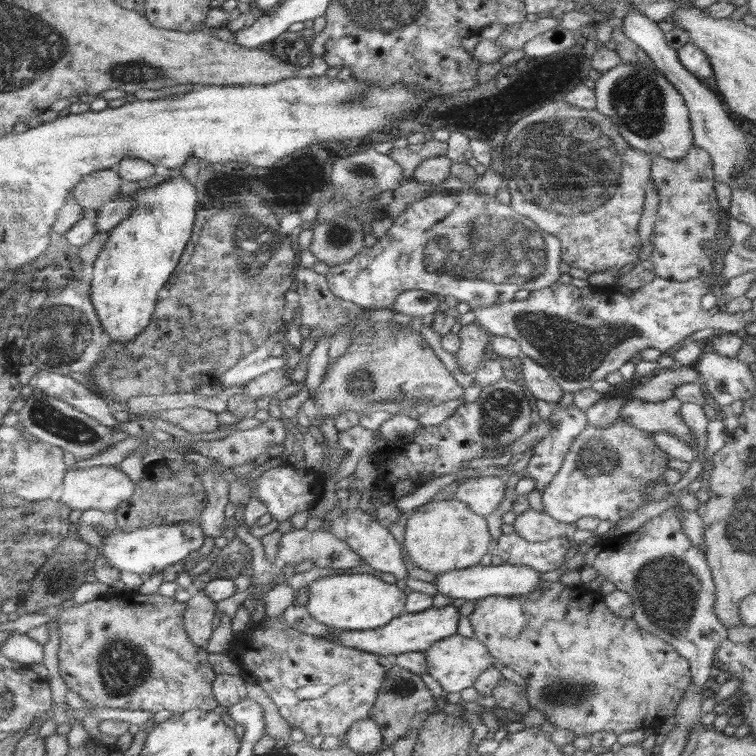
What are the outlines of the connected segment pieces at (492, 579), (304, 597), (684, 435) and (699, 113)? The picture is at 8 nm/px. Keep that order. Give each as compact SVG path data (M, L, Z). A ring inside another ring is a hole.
M502 564L499 566L481 566L458 569L444 574L437 574L435 576L434 585L436 593L445 594L450 599L465 599L465 601L488 598L488 596L513 596L525 595L535 586L541 582L540 574L535 570L525 566L518 566L513 564Z
M305 586L299 593L294 604L289 606L283 614L284 620L291 629L306 632L307 634L329 638L331 627L327 624L318 622L307 609L308 604L308 586Z
M673 396L657 402L631 398L619 407L618 415L633 428L639 428L648 435L665 432L693 448L695 438L679 416L680 406L679 399Z
M627 1L628 4L630 8L621 18L620 27L623 29L623 33L643 50L652 66L679 92L688 111L693 145L707 151L711 161L714 181L731 186L735 177L740 178L739 171L743 171L745 161L749 159L749 153L754 151L751 148L752 142L747 140L747 136L742 135L732 124L732 120L728 116L728 112L725 112L725 105L719 96L716 97L709 88L705 88L699 82L699 79L694 78L681 66L675 54L675 49L667 46L663 38L663 32L659 30L656 22L644 16L640 9L635 8L633 2Z

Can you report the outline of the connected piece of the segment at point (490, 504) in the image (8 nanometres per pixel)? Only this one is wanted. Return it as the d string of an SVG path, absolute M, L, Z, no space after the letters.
M471 477L457 487L454 497L467 503L476 513L488 517L510 493L505 490L505 477Z

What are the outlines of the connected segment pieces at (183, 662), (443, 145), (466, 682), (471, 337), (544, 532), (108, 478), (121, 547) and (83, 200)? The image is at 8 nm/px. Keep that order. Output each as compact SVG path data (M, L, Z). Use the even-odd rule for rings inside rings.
M126 592L125 596L117 598L113 596L111 600L96 599L92 602L87 602L81 605L73 605L71 608L62 609L59 605L50 607L47 610L47 615L58 618L59 625L59 673L63 681L67 684L68 689L73 690L79 697L81 697L89 708L128 708L129 710L148 710L150 712L159 712L159 710L168 710L172 714L187 712L193 709L215 711L218 710L221 704L215 697L214 683L217 679L217 674L213 672L211 664L209 664L209 653L199 647L191 635L187 633L186 629L186 609L187 603L179 602L174 597L165 597L159 594L143 595L134 592Z
M429 140L423 144L411 144L405 148L392 148L388 153L395 162L398 162L405 171L405 178L413 178L414 172L425 160L433 157L442 157L448 154L448 142Z
M459 634L448 636L433 644L425 652L429 661L429 675L431 675L447 692L461 692L465 688L474 687L475 682L483 675L486 670L493 666L495 660L489 648L483 641L475 637L466 638Z
M477 322L463 325L458 335L462 343L461 350L455 355L458 365L465 373L475 376L485 360L485 348L493 336Z
M528 509L515 518L514 532L527 541L569 539L577 530L575 523L559 522L543 511Z
M99 465L84 469L69 468L64 480L64 493L61 501L75 510L96 508L115 511L121 503L127 502L135 494L136 483L118 466Z
M181 520L180 522L163 525L137 526L131 532L117 528L107 538L103 538L102 555L107 563L118 572L140 574L158 574L167 566L177 564L203 546L205 533L196 521Z
M116 168L95 171L81 179L71 197L86 211L94 213L117 198L123 182Z

